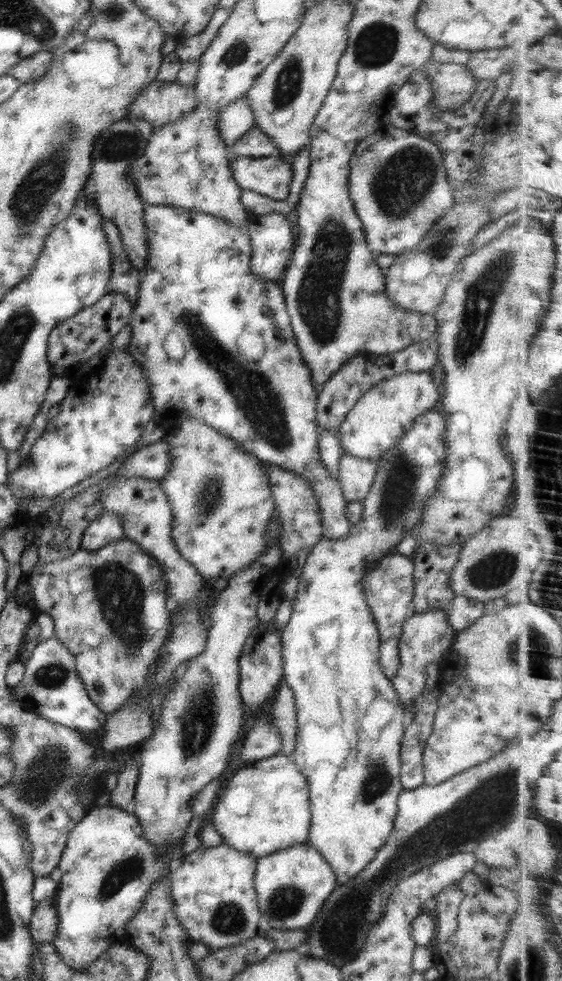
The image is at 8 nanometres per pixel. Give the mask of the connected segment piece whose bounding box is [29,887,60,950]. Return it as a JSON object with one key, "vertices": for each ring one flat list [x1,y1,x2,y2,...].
{"vertices":[[60,887,57,888,54,895,35,904,33,915,29,922,34,950,36,950,37,942,51,942,56,936,59,919,57,911,57,894,59,890]]}

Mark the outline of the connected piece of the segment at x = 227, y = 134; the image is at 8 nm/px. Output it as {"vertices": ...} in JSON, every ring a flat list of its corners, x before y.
{"vertices":[[246,98,228,104,222,108,220,116,217,116,217,127,220,130,222,141,231,148,240,136,244,136,248,130,256,127,254,111,250,109,250,104]]}

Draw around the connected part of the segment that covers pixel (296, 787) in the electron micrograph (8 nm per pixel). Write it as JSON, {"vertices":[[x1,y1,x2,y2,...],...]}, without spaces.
{"vertices":[[281,752,249,763,238,770,221,788,212,814,206,822,222,834,223,842,236,849,263,857,267,854,306,842,310,832,311,812,306,777,290,756]]}

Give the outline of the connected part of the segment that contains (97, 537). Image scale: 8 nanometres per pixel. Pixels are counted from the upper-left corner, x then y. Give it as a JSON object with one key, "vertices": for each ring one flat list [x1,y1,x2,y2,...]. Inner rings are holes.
{"vertices":[[104,511,97,516,84,530,81,540,81,549,88,552,100,550,109,542,124,538,121,516,115,512]]}

